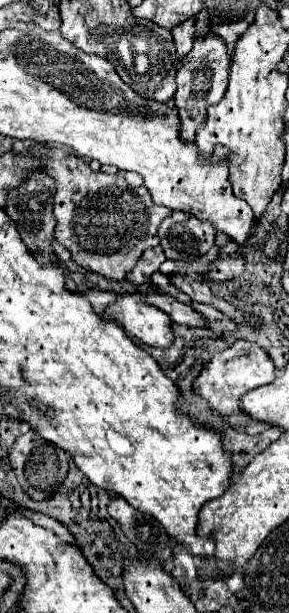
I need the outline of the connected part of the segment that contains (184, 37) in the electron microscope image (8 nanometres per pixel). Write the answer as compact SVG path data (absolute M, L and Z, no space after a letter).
M195 19L191 21L183 21L181 25L177 25L175 29L171 29L175 47L177 47L177 57L185 57L189 53L189 49L193 47L193 37L195 37Z

